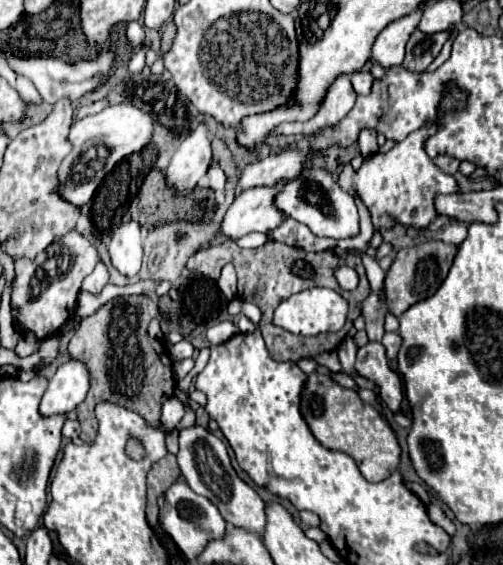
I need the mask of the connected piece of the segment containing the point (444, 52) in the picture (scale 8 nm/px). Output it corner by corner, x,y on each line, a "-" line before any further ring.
454,28
452,30
451,37
448,39
447,43
443,46
440,54
434,59
434,61
426,68
424,72
433,72
438,67
440,67
447,59
450,57
451,48
455,37
458,35
459,31

